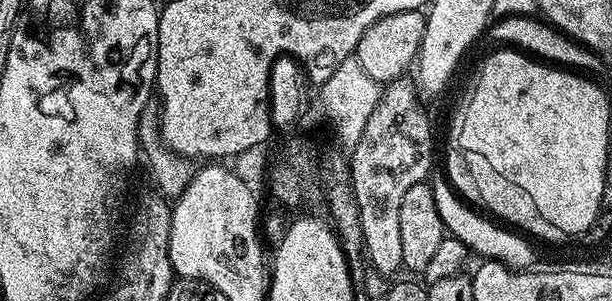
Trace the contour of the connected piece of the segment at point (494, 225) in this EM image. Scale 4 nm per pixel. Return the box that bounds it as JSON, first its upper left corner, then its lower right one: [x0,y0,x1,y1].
[429,174,536,273]

